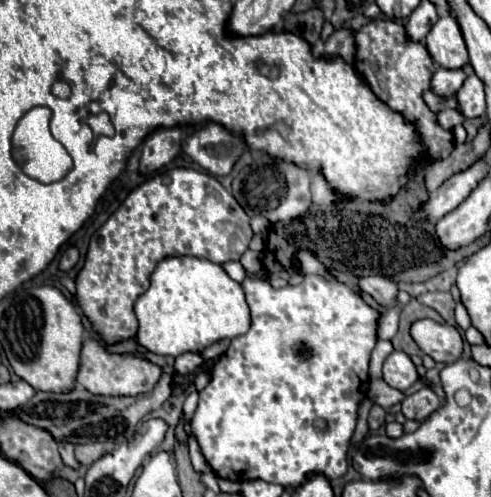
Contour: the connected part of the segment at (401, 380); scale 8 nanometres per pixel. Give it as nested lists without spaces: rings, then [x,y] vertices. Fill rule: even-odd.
[[[391,352],[383,364],[383,380],[397,390],[407,390],[417,382],[417,370],[405,352]]]

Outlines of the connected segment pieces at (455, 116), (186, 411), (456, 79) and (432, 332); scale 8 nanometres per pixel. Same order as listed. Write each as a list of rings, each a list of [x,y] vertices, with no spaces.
[[[447,106],[447,108],[443,108],[441,112],[437,112],[437,120],[439,120],[439,126],[441,126],[441,128],[451,130],[453,126],[463,124],[463,120],[465,120],[465,118],[461,116],[461,112],[459,112],[459,110],[455,110],[455,108]]]
[[[195,391],[186,396],[186,399],[183,405],[183,414],[185,418],[184,429],[187,435],[191,433],[190,420],[193,418],[195,414],[198,400],[199,400],[199,393]]]
[[[471,66],[459,68],[459,70],[445,70],[445,68],[435,68],[435,76],[431,78],[431,90],[441,98],[449,100],[463,84],[463,80],[471,74]]]
[[[417,320],[411,326],[411,336],[419,348],[439,364],[451,364],[461,358],[463,340],[455,326],[437,324],[433,320]]]

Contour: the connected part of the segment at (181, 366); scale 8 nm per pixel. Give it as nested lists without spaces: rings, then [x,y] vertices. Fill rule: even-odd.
[[[187,352],[187,354],[175,358],[175,370],[177,370],[179,374],[191,374],[191,372],[195,372],[203,362],[205,362],[205,360],[203,360],[201,354],[191,354],[191,352]]]

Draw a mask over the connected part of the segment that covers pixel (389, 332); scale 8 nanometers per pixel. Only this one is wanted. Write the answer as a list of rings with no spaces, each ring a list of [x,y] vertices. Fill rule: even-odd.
[[[395,306],[395,308],[391,308],[389,312],[385,312],[385,314],[379,318],[377,336],[379,336],[381,340],[391,340],[391,338],[397,334],[399,314],[401,314],[401,306]]]

